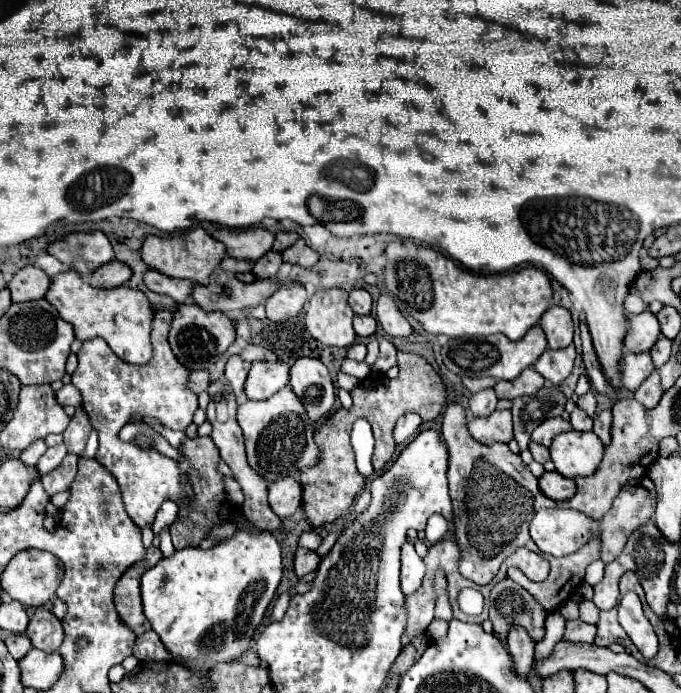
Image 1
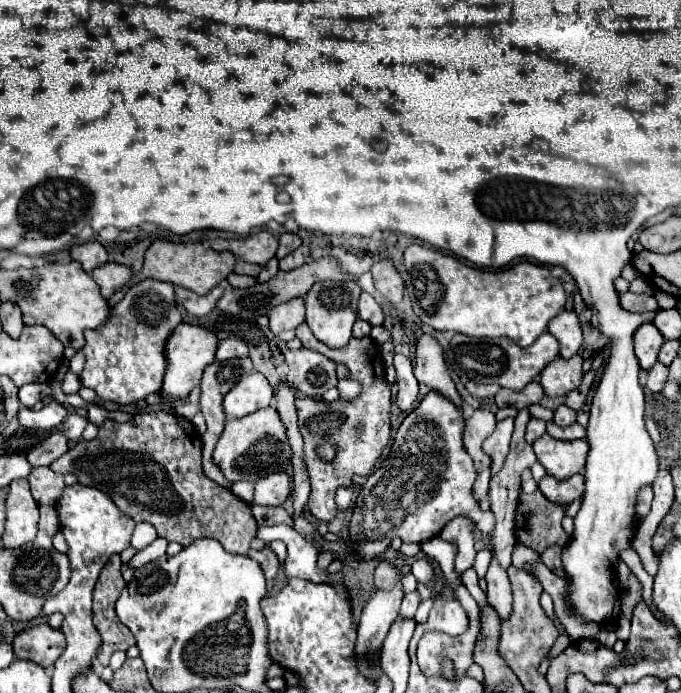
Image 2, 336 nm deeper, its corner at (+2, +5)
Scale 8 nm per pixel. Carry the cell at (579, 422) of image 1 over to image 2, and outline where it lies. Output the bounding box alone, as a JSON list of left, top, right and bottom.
[553,404,577,426]

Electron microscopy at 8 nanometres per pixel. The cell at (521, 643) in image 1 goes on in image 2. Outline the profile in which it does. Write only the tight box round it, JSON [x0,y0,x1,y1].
[487,560,511,618]

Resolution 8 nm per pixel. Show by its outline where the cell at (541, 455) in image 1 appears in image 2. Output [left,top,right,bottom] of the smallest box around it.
[525,418,545,444]

